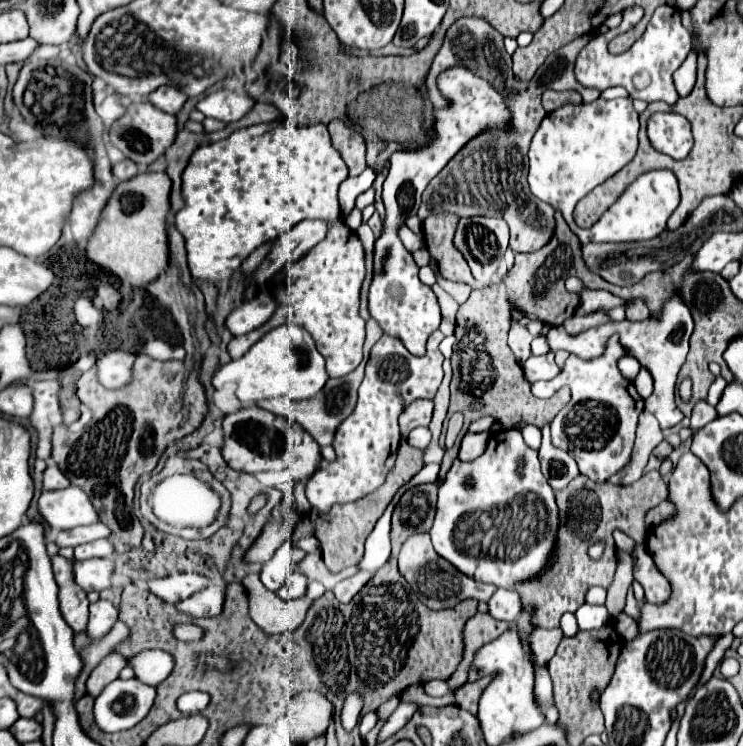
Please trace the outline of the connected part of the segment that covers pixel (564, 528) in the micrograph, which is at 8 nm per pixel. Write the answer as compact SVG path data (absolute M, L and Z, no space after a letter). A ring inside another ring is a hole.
M659 471L645 473L637 483L629 487L619 487L609 481L595 483L583 475L575 477L565 489L555 491L557 507L561 513L561 529L557 531L559 547L553 551L553 561L549 563L549 569L541 577L533 577L533 581L521 581L517 585L517 593L521 597L522 610L531 607L533 609L533 625L543 629L559 627L559 619L563 613L571 611L575 613L583 601L589 587L599 585L607 589L613 581L617 557L615 557L615 541L611 537L613 529L621 529L629 537L643 541L647 527L645 527L645 515L657 507L667 497L665 481L661 479ZM593 543L605 543L605 551L601 559L591 559L587 555L587 549ZM549 577L555 577L555 583L549 583ZM543 599L543 605L535 605L535 601Z

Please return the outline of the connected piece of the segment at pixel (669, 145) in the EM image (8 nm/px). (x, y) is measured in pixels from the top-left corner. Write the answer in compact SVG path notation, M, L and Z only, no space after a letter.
M655 113L647 123L647 137L659 153L683 159L693 147L691 125L677 113Z

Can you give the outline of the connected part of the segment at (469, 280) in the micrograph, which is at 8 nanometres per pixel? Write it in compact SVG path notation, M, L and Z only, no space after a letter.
M451 213L427 217L423 221L425 243L427 243L431 257L437 259L443 277L451 277L455 281L465 281L465 284L473 287L474 279L469 271L469 265L461 257L461 253L453 247L453 233L455 233L457 219L459 217L451 215Z

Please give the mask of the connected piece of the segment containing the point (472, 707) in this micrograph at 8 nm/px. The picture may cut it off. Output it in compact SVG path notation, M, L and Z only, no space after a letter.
M481 677L481 679L473 681L473 683L465 683L457 691L457 705L475 715L477 713L477 701L479 701L483 689L489 685L489 681L491 681L491 677Z

